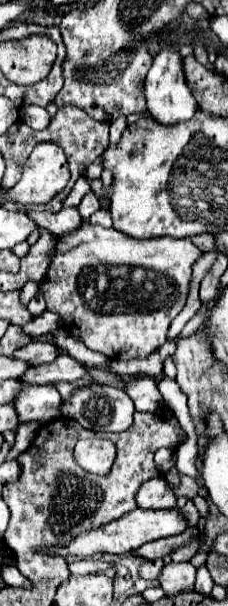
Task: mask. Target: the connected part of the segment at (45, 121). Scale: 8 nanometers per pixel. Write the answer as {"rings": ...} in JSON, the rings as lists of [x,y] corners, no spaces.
{"rings":[[[38,105],[22,107],[22,121],[32,129],[46,129],[50,125],[50,119],[52,117],[44,107],[38,107]]]}

